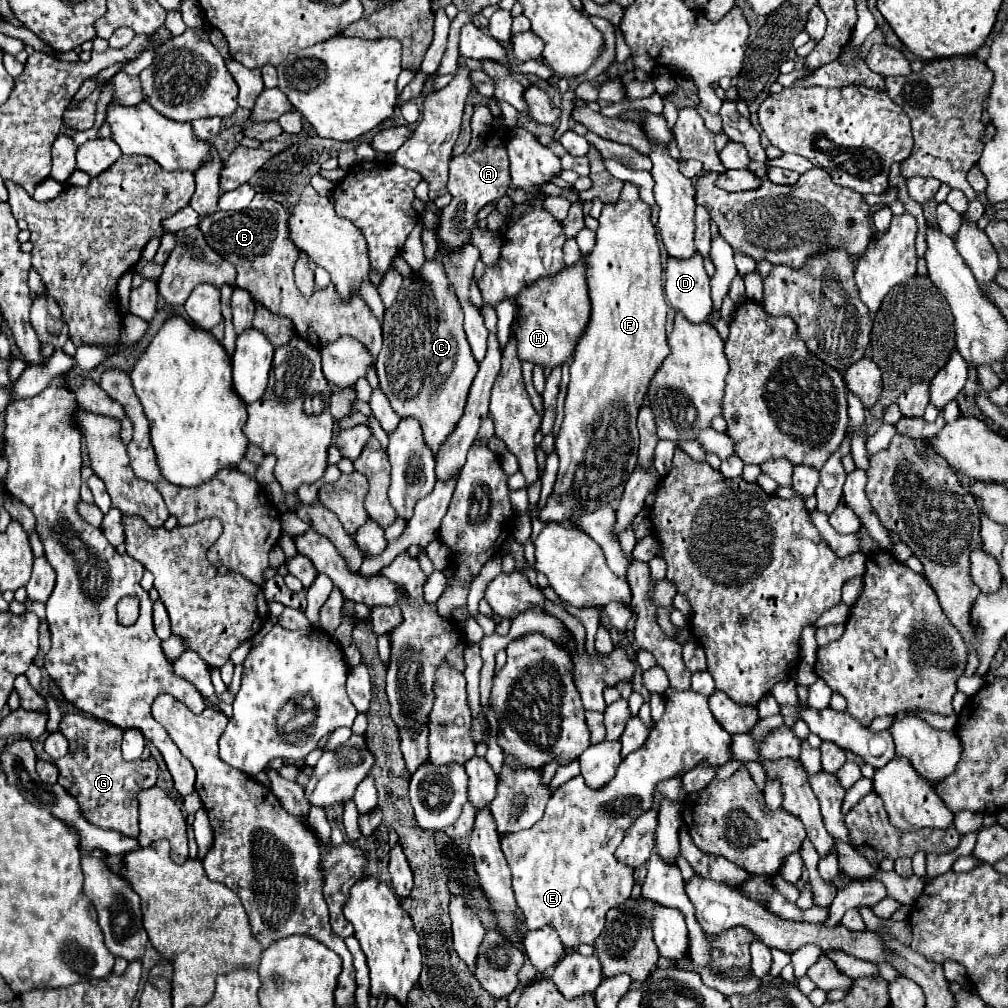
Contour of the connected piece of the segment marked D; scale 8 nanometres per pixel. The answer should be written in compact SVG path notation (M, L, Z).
M699 253L689 261L667 261L665 295L671 307L691 323L707 323L711 313L709 277Z

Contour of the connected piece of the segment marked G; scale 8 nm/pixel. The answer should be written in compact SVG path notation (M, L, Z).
M67 713L59 723L59 731L69 741L69 753L59 759L59 785L65 787L81 805L85 819L101 829L113 829L127 837L137 837L137 793L141 789L153 787L157 783L157 763L155 759L123 761L121 739L123 731L111 727L103 721L89 719L81 713Z

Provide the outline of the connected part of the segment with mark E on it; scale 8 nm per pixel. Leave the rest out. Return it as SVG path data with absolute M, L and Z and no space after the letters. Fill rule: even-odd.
M665 691L665 713L663 717L651 727L651 735L647 743L631 753L617 769L617 775L603 787L603 789L589 789L583 777L575 777L561 785L547 803L543 819L533 825L533 829L509 833L509 837L501 839L501 849L513 873L513 893L517 905L525 913L527 927L541 929L545 925L553 927L563 945L577 949L577 945L593 941L601 935L605 927L605 915L609 909L625 903L633 889L633 871L627 865L621 865L615 859L615 849L623 841L627 827L645 811L651 809L651 791L659 781L681 777L683 773L695 769L697 765L711 765L721 767L731 759L731 735L717 725L711 709L707 705L707 697L701 697L693 691Z

